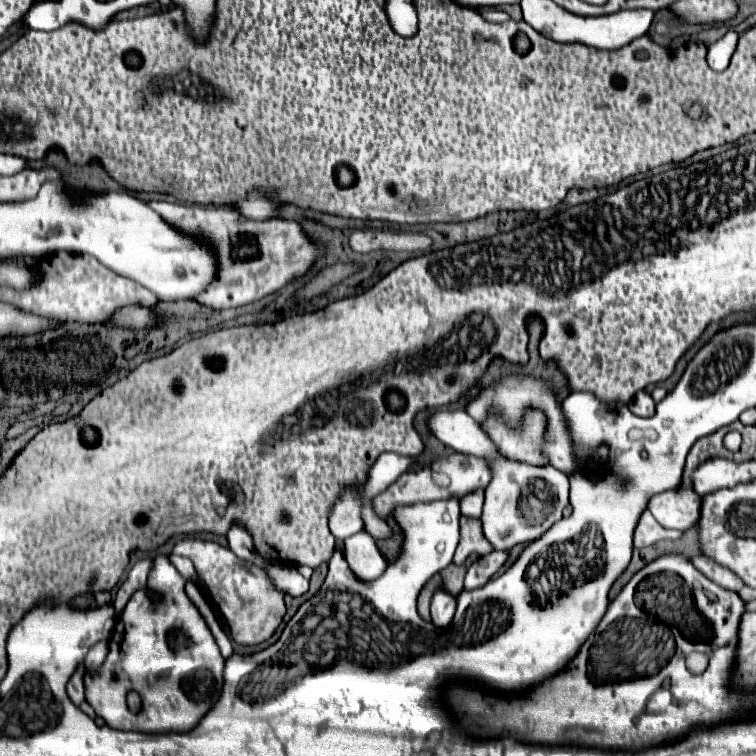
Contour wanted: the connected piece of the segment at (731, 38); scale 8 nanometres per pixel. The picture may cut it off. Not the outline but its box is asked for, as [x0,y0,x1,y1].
[707,30,739,72]

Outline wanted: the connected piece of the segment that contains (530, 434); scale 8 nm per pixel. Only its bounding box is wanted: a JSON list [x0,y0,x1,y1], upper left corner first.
[483,412,547,464]

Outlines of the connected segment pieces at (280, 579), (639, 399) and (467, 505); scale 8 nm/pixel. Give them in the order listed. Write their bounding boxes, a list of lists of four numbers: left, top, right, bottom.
[[267,566,309,596],[629,390,655,418],[461,490,485,518]]

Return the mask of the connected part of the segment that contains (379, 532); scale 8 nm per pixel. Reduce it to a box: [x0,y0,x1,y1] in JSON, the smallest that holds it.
[363,502,393,538]

